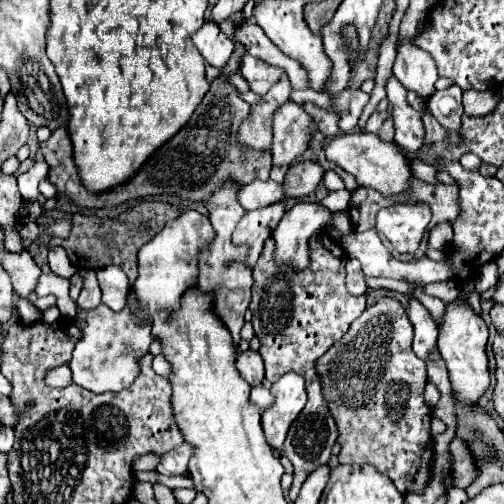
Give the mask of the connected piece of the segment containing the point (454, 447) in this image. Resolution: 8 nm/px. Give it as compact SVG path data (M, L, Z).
M458 439L450 443L450 455L452 455L452 485L466 489L476 477L472 455L464 447L464 441L458 441Z

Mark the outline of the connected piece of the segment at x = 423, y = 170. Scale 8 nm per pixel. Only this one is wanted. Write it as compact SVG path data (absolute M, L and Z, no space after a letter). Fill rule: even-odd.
M408 153L410 161L412 161L412 173L414 177L418 177L420 181L426 181L426 183L436 183L438 185L438 179L436 179L436 173L434 173L434 167L432 165L424 165L422 161L416 161L412 157L412 153Z

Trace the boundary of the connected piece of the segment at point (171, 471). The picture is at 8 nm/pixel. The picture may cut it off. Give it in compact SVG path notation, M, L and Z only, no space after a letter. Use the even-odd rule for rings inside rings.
M182 443L180 447L168 451L162 455L162 461L158 463L158 471L162 475L186 475L188 473L188 461L192 457L194 449L190 443Z

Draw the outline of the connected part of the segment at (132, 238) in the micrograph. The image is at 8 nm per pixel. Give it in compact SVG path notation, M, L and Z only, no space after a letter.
M140 201L136 207L120 213L118 217L96 217L96 215L82 215L76 213L72 215L72 233L66 239L50 239L50 247L62 245L78 269L102 269L108 265L120 267L128 279L130 285L136 281L138 275L138 263L136 263L136 253L138 249L148 243L156 233L164 229L164 225L172 219L176 219L180 211L174 205L160 203L160 201Z

